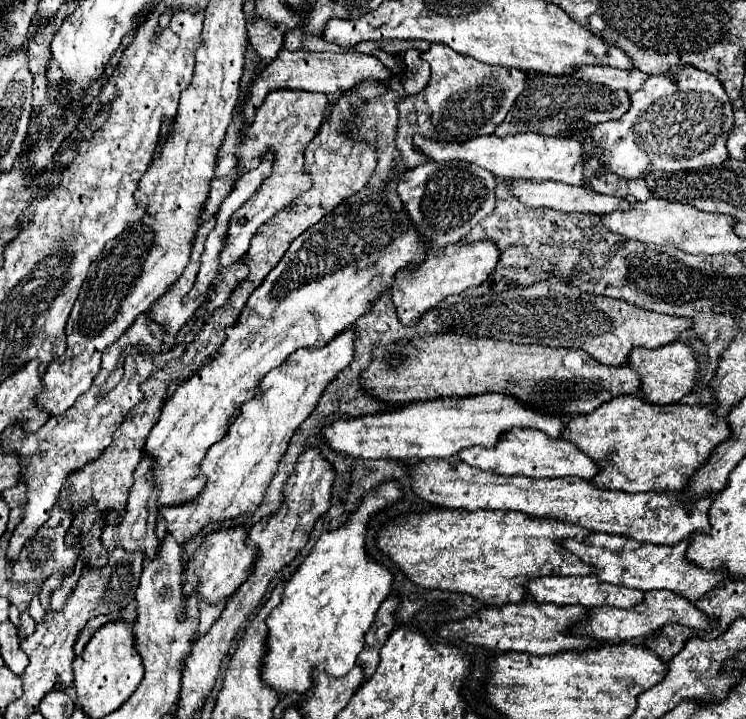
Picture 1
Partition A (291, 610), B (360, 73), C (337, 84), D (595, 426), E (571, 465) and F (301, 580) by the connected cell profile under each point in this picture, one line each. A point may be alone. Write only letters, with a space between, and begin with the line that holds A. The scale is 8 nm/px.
A F
B C
D
E

